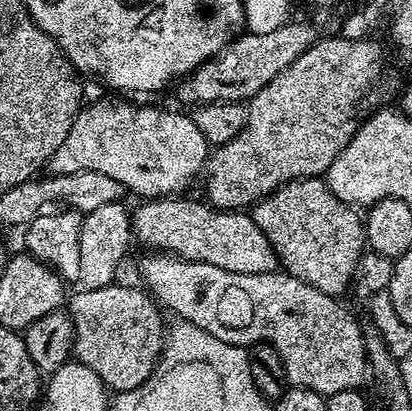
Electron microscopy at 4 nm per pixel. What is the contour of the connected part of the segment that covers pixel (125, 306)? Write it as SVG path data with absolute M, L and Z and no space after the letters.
M119 285L80 289L79 294L69 298L69 313L75 329L74 357L91 368L111 392L132 390L143 383L155 371L165 341L165 326L163 330L156 299L138 285Z

